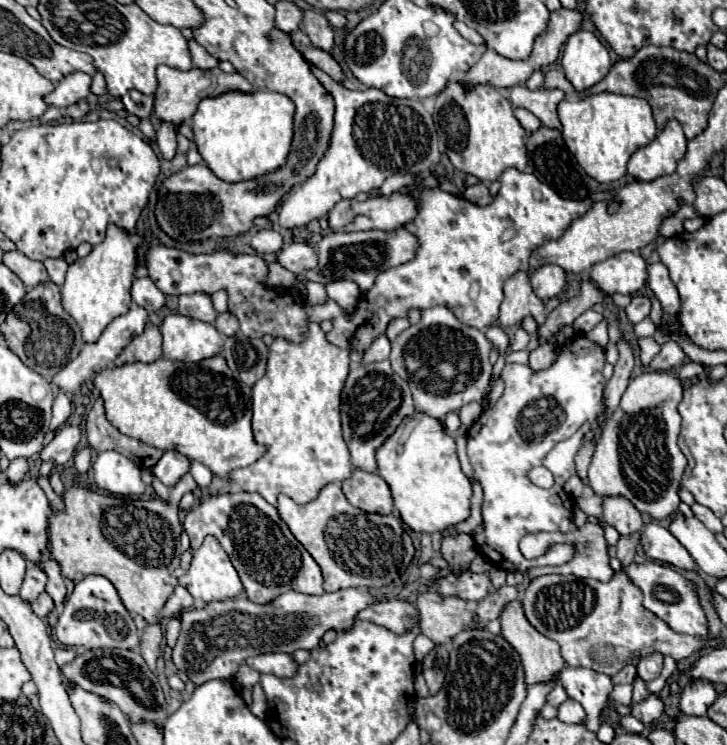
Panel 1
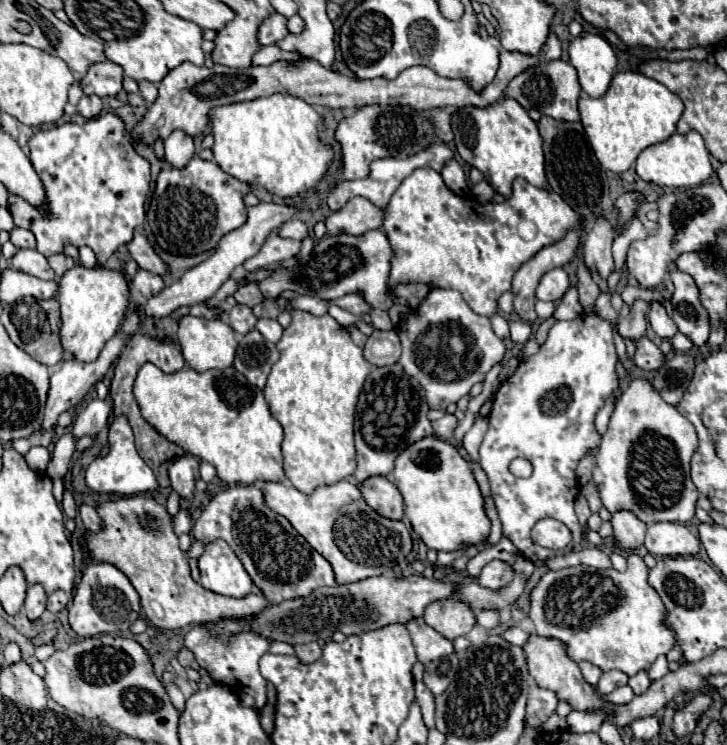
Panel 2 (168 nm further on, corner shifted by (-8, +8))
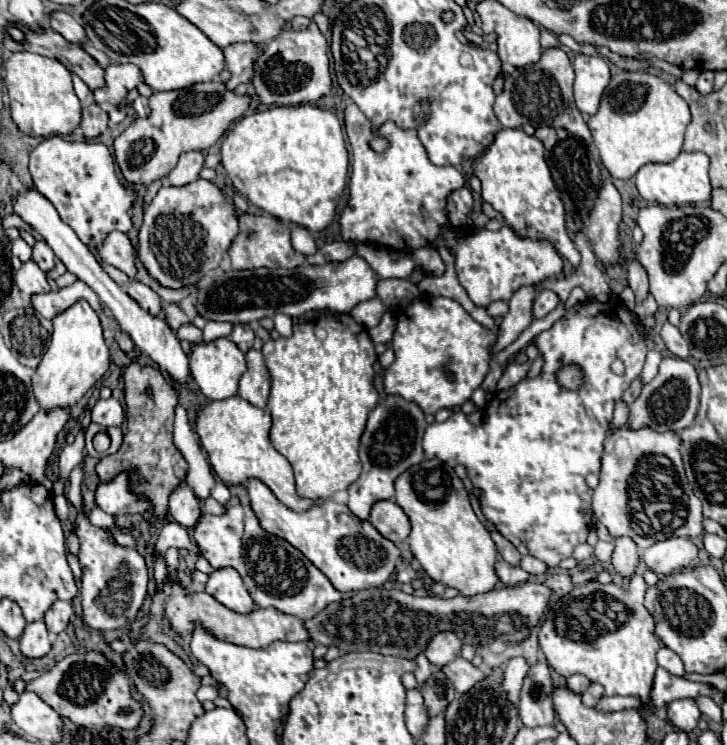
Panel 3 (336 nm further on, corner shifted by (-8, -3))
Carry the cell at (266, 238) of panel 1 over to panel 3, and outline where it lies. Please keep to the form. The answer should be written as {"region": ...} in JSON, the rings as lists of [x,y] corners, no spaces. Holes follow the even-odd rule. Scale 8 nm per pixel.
{"region":[[[294,227],[292,229],[292,247],[302,253],[302,255],[314,255],[316,253],[316,243],[314,243],[314,237],[310,235],[308,229],[304,227]]]}

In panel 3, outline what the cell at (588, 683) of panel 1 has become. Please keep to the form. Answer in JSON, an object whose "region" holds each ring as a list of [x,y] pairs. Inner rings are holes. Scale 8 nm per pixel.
{"region":[[[572,675],[572,677],[568,679],[568,689],[576,691],[576,693],[586,691],[586,689],[588,689],[588,685],[590,685],[590,681],[588,681],[584,675]]]}

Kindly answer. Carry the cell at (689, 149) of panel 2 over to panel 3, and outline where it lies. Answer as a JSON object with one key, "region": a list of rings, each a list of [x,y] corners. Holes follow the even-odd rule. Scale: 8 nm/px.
{"region":[[[682,151],[670,163],[648,163],[636,173],[636,187],[646,201],[660,205],[680,205],[680,203],[702,203],[710,199],[710,177],[708,177],[710,159],[704,153],[686,153]]]}

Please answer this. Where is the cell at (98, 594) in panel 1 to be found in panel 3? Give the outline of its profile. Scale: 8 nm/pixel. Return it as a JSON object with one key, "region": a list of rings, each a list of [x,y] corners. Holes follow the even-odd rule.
{"region":[[[78,513],[76,535],[80,539],[80,565],[82,565],[82,623],[88,631],[114,631],[124,629],[136,619],[136,613],[142,607],[148,585],[148,567],[144,557],[136,549],[120,547],[112,541],[106,529],[90,525],[86,513]],[[130,595],[132,595],[132,613],[130,613]]]}

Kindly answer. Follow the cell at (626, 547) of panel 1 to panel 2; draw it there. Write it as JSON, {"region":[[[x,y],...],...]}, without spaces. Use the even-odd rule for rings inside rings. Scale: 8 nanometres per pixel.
{"region":[[[636,552],[628,554],[628,568],[624,572],[616,572],[612,568],[596,570],[588,566],[546,572],[530,596],[530,620],[534,622],[538,636],[560,640],[566,646],[568,656],[576,662],[588,660],[602,672],[620,670],[626,676],[648,670],[660,654],[666,654],[674,648],[674,632],[666,626],[664,618],[666,608],[658,592],[648,584],[648,568]]]}

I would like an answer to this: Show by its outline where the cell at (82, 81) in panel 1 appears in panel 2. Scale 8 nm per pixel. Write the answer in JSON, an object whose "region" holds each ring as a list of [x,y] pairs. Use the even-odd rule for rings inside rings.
{"region":[[[110,60],[92,64],[86,76],[80,80],[84,94],[96,94],[100,98],[112,98],[122,90],[124,80],[124,68],[120,64],[112,64]]]}

